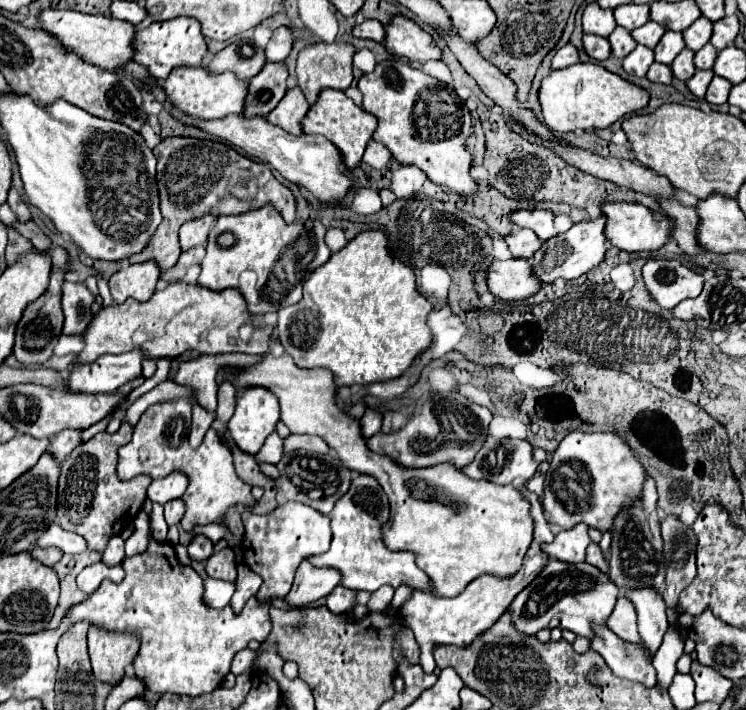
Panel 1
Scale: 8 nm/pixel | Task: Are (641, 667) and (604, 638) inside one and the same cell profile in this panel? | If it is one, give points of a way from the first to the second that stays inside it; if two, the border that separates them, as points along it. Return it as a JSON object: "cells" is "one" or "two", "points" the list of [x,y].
{"cells":"one","points":[[620,658]]}

